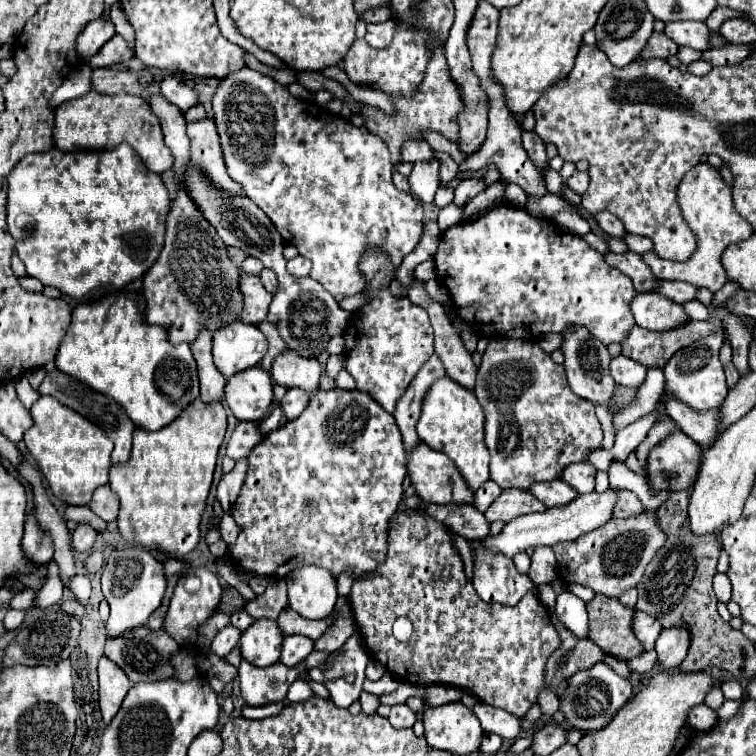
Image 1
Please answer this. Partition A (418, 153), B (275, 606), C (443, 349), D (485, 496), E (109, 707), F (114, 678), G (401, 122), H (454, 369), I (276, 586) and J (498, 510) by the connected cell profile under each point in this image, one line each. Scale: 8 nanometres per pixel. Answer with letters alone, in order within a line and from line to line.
A
B I
C H
D
E F
G
J

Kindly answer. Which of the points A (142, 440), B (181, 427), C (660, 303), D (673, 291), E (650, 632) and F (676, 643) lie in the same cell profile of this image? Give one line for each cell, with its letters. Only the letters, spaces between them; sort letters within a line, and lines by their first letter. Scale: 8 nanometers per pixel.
A B
C
D
E
F

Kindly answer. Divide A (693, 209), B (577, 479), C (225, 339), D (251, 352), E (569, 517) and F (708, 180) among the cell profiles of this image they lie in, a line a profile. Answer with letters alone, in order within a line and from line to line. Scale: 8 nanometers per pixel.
A F
B
C D
E

